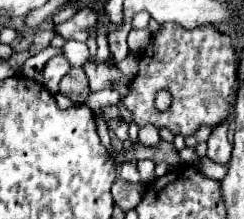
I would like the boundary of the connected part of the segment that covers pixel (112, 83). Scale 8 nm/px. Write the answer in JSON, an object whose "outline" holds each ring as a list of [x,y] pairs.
{"outline":[[[95,32],[91,34],[91,40],[87,42],[89,46],[89,60],[83,64],[83,70],[89,78],[89,88],[91,92],[99,92],[105,88],[117,88],[117,86],[129,86],[129,78],[121,74],[121,70],[115,64],[109,62],[95,62],[97,56],[97,44],[95,44]]]}

